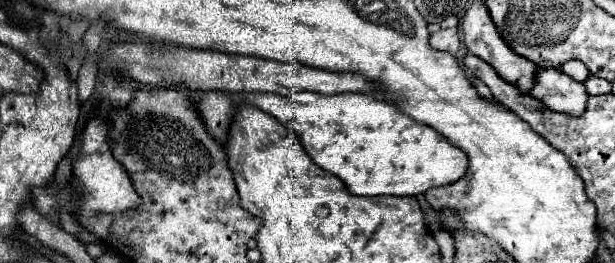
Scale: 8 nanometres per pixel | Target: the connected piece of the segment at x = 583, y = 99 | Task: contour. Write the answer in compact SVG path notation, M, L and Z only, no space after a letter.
M537 70L535 86L531 96L537 98L553 112L563 112L569 116L581 116L587 110L587 90L583 84L567 78L559 70Z

